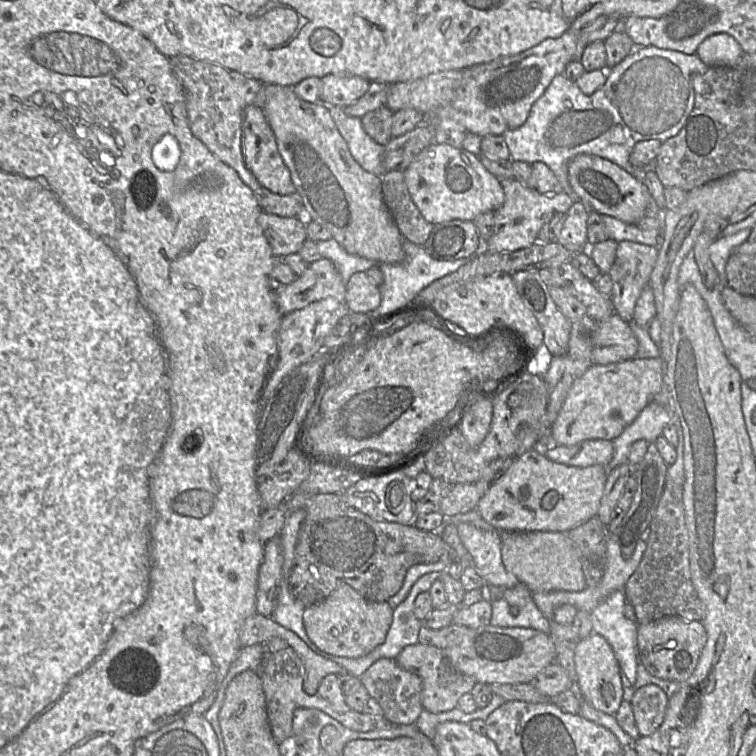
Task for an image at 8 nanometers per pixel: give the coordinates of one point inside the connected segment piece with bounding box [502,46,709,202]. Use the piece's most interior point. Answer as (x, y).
(649, 95)

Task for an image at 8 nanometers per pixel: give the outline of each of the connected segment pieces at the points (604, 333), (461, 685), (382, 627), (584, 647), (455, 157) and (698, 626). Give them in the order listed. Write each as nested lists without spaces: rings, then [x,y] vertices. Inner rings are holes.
[[[616,313],[597,323],[592,345],[593,365],[629,360],[638,350],[638,340],[630,324]]]
[[[422,643],[406,646],[395,660],[400,667],[421,678],[423,683],[422,705],[424,709],[432,713],[446,712],[456,708],[460,698],[471,692],[477,683],[474,677],[456,670],[448,661],[444,650],[434,646]]]
[[[347,584],[305,609],[303,622],[311,641],[322,651],[334,656],[359,658],[383,644],[393,622],[394,609],[385,602],[365,599]]]
[[[594,632],[580,639],[575,648],[574,662],[577,686],[584,700],[599,711],[615,715],[623,701],[623,689],[618,674],[620,666],[606,639]]]
[[[433,141],[417,154],[404,175],[412,201],[433,225],[451,220],[473,221],[479,214],[497,210],[505,200],[499,179],[484,167],[478,155],[447,144]]]
[[[667,616],[639,624],[636,640],[638,662],[648,673],[656,678],[680,684],[686,681],[696,668],[707,641],[707,634],[702,622]]]

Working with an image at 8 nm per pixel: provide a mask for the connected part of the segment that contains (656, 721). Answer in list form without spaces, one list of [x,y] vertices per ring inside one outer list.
[[[648,684],[634,691],[630,704],[640,736],[649,736],[664,720],[668,696],[659,686]]]

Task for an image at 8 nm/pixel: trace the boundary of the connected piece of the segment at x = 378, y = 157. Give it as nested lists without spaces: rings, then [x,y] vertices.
[[[331,107],[331,115],[354,160],[367,172],[381,177],[385,173],[382,163],[384,146],[366,133],[359,117],[347,115],[343,107]]]

